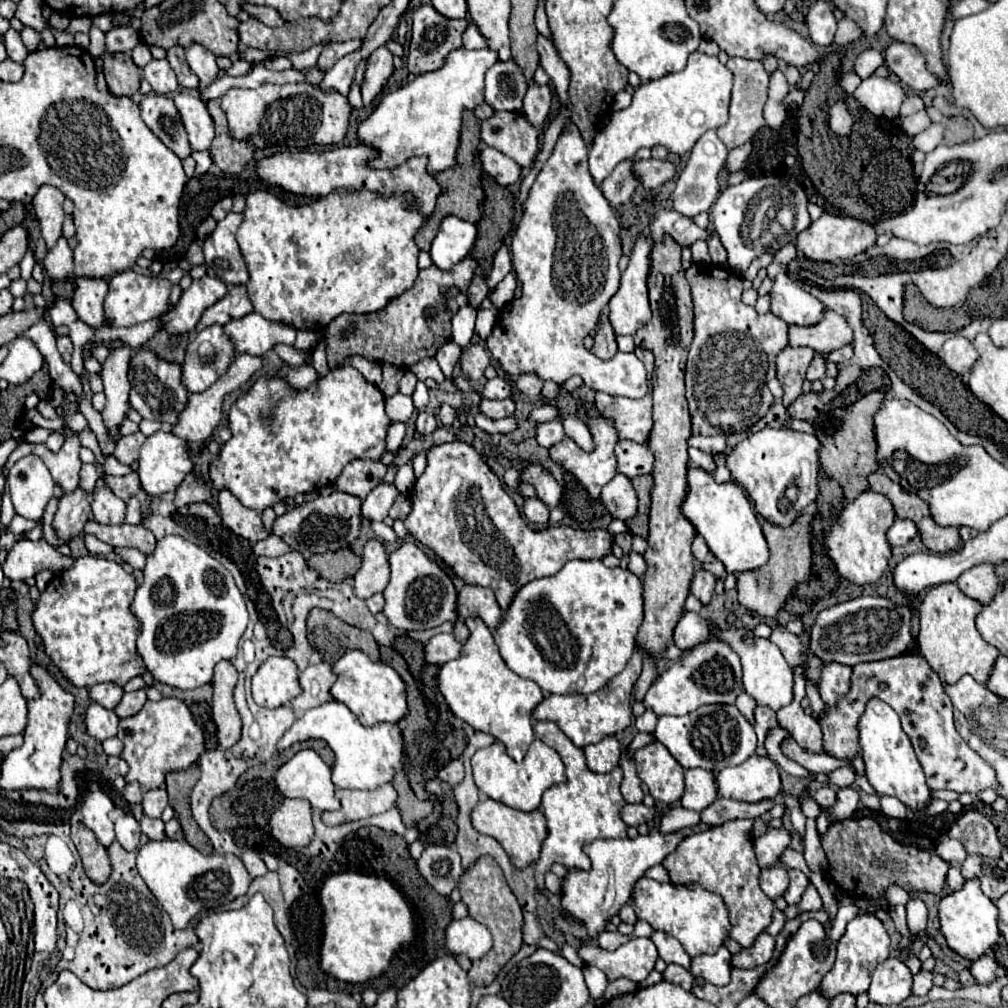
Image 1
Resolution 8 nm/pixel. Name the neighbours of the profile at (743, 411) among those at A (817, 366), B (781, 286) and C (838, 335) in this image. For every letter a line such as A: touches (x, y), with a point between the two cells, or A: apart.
A: apart
B: touches (779, 317)
C: touches (787, 335)

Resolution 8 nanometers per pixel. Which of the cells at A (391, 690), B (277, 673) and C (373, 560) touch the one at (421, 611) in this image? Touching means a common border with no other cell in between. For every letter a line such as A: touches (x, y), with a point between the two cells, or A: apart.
A: apart
B: apart
C: touches (389, 572)

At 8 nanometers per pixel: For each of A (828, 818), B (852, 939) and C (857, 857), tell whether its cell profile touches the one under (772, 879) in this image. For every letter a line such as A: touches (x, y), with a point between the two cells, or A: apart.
A: apart
B: apart
C: apart

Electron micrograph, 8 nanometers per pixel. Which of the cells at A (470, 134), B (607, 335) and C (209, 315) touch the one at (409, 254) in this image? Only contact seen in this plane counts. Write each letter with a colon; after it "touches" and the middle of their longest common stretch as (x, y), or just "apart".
A: touches (415, 235)
B: apart
C: touches (248, 298)

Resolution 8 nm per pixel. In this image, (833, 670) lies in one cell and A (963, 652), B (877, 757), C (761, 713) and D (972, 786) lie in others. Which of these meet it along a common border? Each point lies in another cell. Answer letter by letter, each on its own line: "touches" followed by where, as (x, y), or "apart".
A: apart
B: apart
C: apart
D: touches (846, 692)

